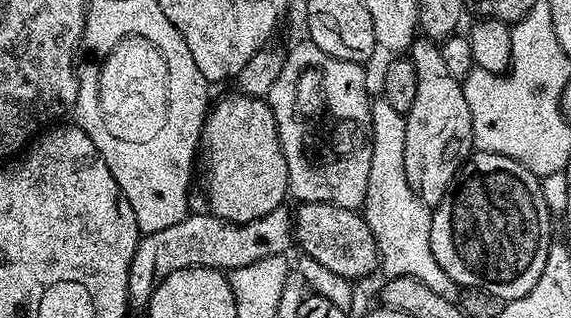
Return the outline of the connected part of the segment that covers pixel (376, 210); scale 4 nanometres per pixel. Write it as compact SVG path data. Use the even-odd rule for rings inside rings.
M383 98L373 99L371 105L372 157L362 215L377 244L379 271L384 271L388 278L409 276L422 282L422 286L430 286L430 290L434 290L434 294L441 298L446 298L446 302L457 302L460 298L460 285L442 270L442 266L438 266L434 250L430 250L431 211L414 194L414 190L410 190L406 182L404 116Z

